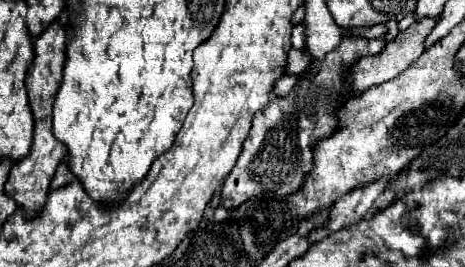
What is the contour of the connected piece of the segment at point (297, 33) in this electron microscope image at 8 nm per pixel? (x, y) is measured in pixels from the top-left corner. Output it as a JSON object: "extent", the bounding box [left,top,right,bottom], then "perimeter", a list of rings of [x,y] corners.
{"extent":[291,23,305,50],"perimeter":[[[299,23],[293,29],[291,35],[291,44],[294,49],[301,50],[305,47],[305,26],[303,23]]]}

